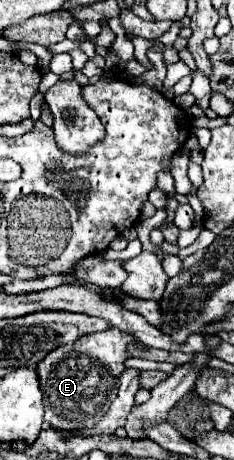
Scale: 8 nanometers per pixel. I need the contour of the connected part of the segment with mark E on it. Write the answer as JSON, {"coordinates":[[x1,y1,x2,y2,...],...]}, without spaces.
{"coordinates":[[107,328,103,332,85,334,73,344,65,344,49,352,37,364,37,376,43,390,45,422,59,430,91,428,105,416,105,410,117,396,119,376,125,372,125,360,129,358,127,346,137,338,119,328]]}

